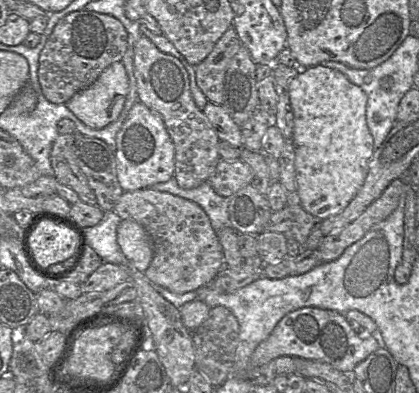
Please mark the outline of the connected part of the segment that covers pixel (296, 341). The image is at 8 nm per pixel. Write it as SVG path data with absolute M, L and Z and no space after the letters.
M304 307L286 314L267 339L262 341L251 356L251 366L258 367L282 357L296 357L320 361L335 369L351 374L356 365L380 348L371 336L358 336L344 314L314 307Z

